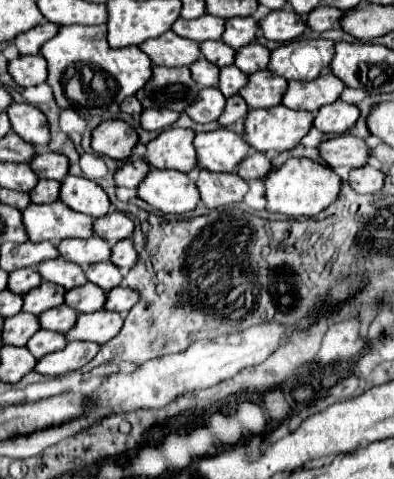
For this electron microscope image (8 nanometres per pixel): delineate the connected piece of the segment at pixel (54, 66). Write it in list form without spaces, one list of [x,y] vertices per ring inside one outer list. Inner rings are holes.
[[[105,25],[61,27],[59,33],[41,47],[39,53],[47,61],[47,85],[53,89],[53,95],[55,95],[55,101],[59,107],[65,107],[65,89],[73,79],[77,79],[81,93],[85,97],[83,99],[71,97],[71,107],[83,115],[97,115],[109,103],[121,103],[123,99],[135,95],[149,81],[151,67],[153,67],[151,59],[135,45],[125,47],[125,49],[111,49],[107,45],[105,31],[107,31]],[[95,77],[105,81],[107,95],[93,89]]]

